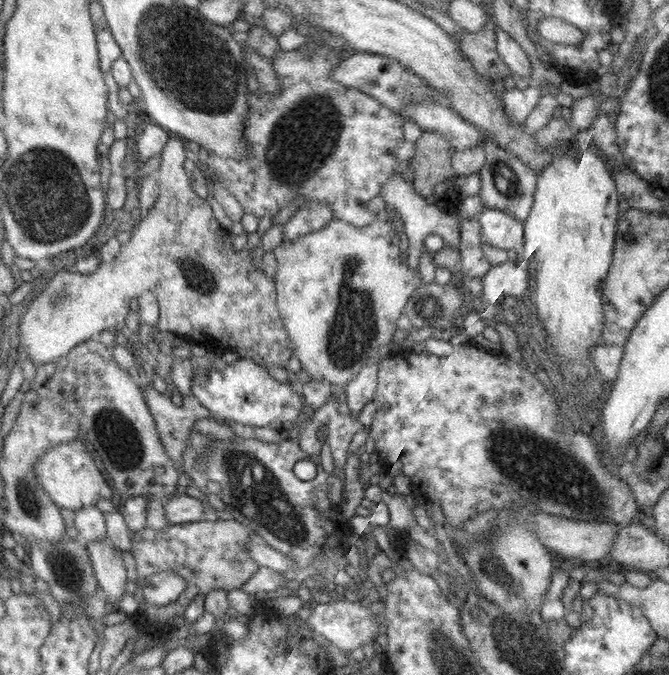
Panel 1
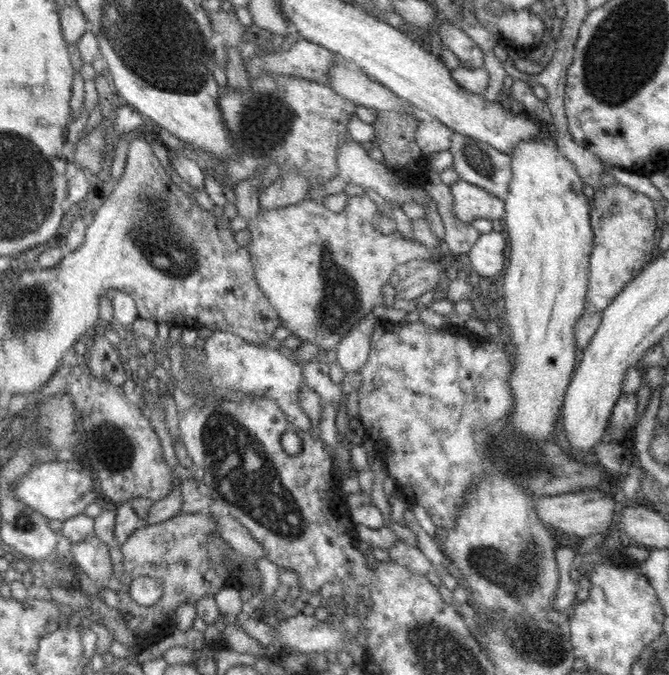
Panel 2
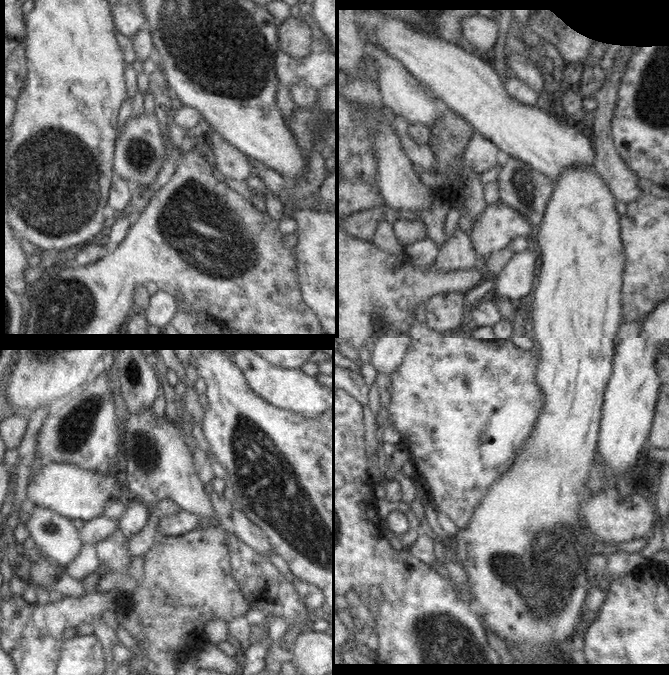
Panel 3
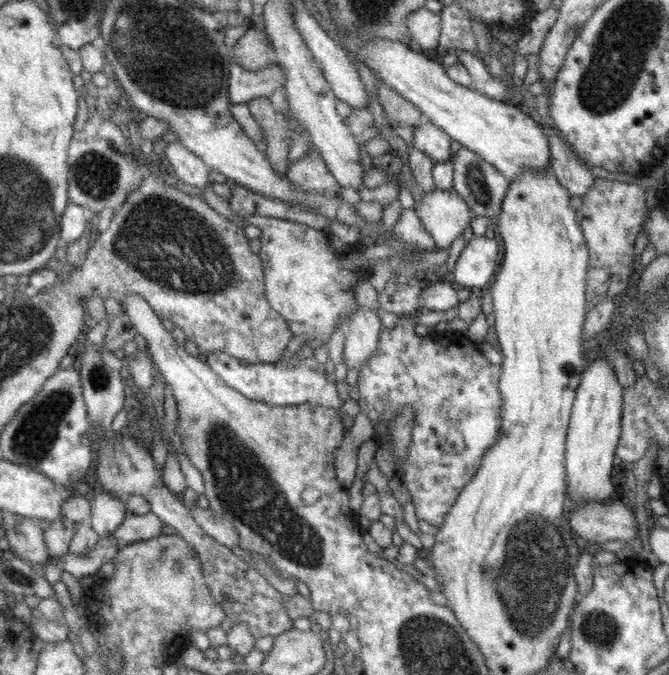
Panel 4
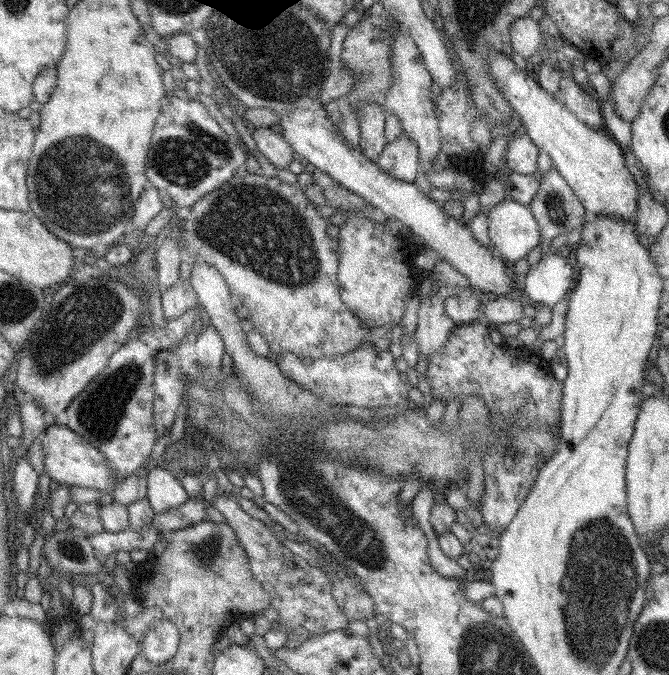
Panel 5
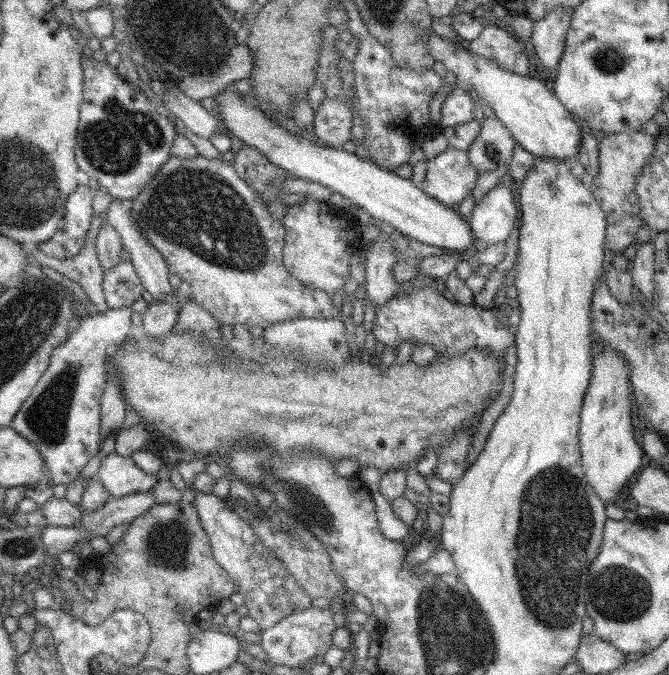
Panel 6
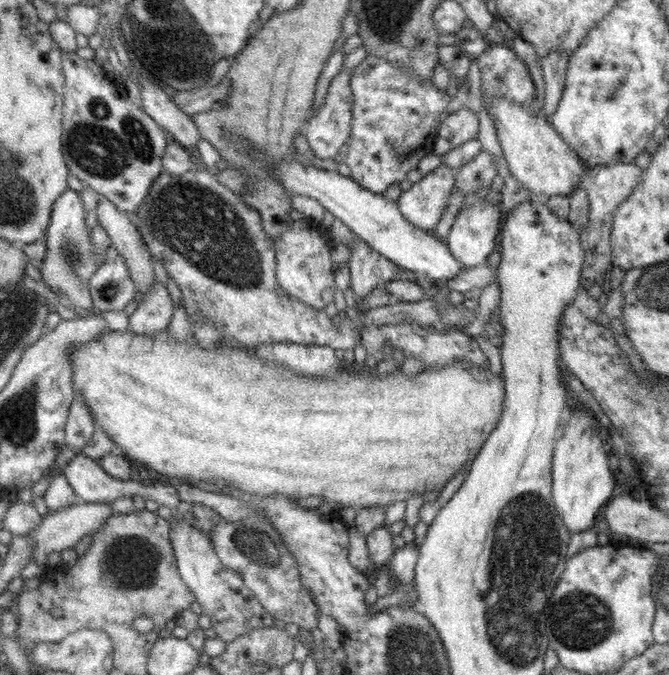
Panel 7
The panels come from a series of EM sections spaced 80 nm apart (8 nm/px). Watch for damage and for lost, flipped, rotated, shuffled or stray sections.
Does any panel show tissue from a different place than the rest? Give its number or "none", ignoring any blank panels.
none

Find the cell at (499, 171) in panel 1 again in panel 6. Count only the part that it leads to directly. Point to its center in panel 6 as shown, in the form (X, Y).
(492, 149)

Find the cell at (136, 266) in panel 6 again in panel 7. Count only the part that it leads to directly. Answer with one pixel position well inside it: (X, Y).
(117, 225)

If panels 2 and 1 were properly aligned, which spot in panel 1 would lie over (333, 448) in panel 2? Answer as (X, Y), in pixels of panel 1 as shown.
(345, 472)

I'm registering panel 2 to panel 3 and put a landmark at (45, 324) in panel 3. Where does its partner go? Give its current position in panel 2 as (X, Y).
(8, 336)

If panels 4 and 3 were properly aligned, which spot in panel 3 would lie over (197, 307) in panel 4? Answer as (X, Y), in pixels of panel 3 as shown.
(235, 292)

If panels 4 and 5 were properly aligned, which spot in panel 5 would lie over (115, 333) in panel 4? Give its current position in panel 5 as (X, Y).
(185, 315)

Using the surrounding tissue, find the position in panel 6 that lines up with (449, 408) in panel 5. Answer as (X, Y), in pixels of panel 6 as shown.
(394, 372)

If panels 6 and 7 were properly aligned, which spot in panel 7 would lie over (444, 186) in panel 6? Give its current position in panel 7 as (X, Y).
(422, 209)

